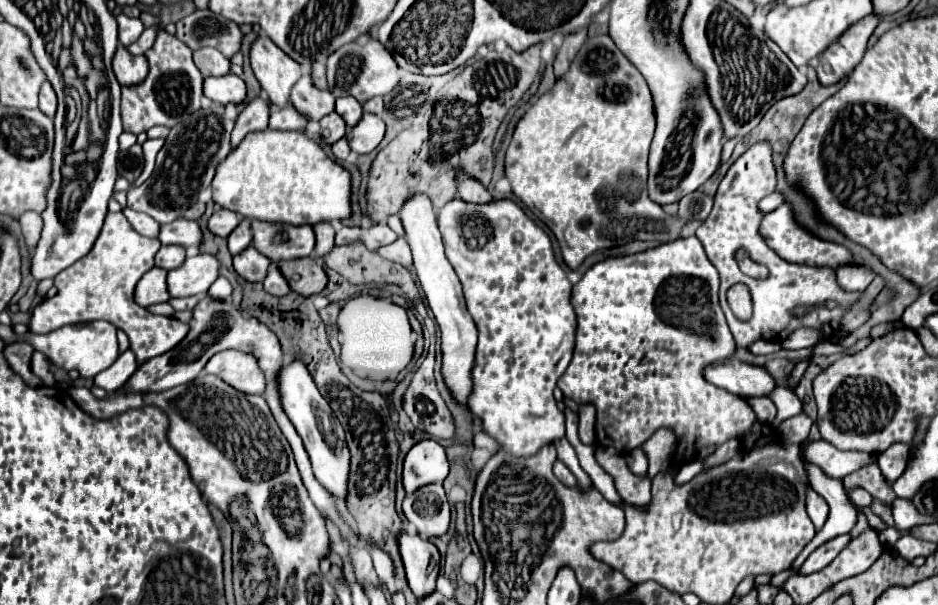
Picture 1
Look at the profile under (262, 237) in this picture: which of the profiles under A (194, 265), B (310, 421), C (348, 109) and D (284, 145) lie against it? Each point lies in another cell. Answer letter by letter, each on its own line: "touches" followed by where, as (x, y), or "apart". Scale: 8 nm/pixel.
A: apart
B: apart
C: apart
D: touches (282, 222)

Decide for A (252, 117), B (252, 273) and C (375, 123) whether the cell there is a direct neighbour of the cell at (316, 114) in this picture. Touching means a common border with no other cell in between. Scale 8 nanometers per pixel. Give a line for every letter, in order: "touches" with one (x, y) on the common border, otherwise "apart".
A: apart
B: apart
C: apart

